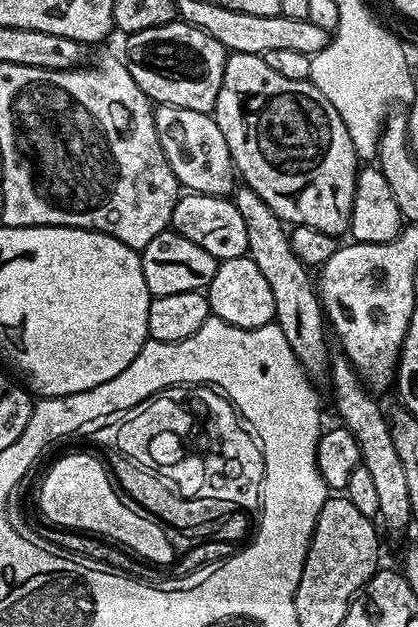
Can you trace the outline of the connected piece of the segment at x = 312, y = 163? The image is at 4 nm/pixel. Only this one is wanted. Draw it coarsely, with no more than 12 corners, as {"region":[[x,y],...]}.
{"region":[[228,54],[213,114],[284,224],[348,234],[361,160],[305,79]]}

